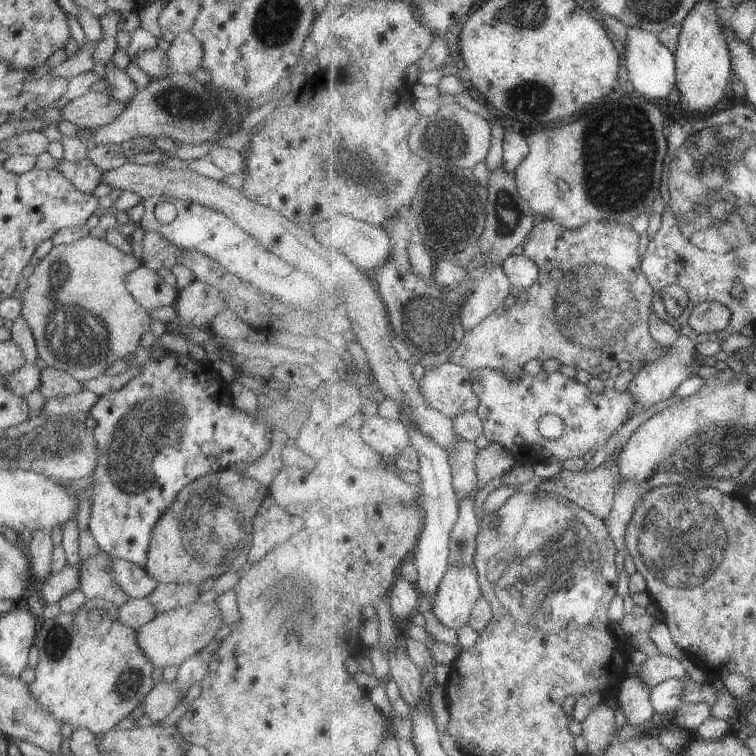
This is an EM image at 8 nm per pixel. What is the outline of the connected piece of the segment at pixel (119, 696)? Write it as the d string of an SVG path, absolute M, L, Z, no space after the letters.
M101 598L87 599L84 603L84 628L82 632L78 631L74 620L76 620L76 613L60 613L52 619L46 619L40 626L38 626L37 635L35 638L35 645L39 650L39 662L35 668L36 680L28 685L32 696L45 708L49 710L49 713L53 714L53 717L60 723L69 723L74 729L88 729L95 735L108 732L110 729L116 729L116 726L120 720L126 718L136 707L141 706L143 698L152 690L154 682L152 681L152 671L155 666L148 660L148 657L144 654L142 648L137 641L137 630L135 628L126 626L119 619L119 608L113 602Z

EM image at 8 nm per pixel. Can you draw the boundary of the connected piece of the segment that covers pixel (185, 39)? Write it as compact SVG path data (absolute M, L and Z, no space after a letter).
M190 32L177 34L167 50L170 73L190 73L202 68L201 42Z

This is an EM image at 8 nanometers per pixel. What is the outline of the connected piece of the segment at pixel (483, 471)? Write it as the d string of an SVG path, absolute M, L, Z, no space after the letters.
M492 443L480 451L477 458L479 483L477 490L486 488L494 478L498 478L510 470L518 467L510 449L503 444Z

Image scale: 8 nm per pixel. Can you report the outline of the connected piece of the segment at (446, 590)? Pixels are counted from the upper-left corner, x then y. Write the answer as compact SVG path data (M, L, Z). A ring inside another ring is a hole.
M475 565L451 566L442 581L434 612L442 624L458 631L471 622L475 606L483 596L478 568Z

